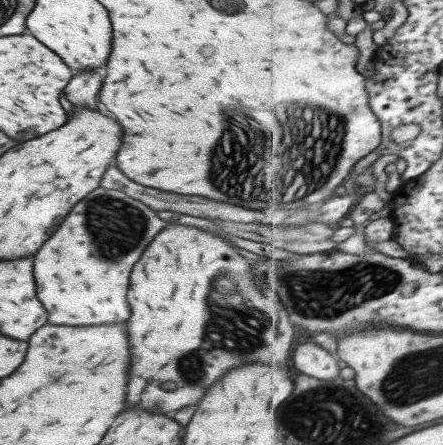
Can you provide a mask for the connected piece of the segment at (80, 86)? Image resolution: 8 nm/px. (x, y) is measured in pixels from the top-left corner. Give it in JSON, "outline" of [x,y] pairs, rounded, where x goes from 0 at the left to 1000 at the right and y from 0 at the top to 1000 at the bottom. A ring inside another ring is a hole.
{"outline":[[[217,160],[172,164],[144,196],[144,213],[172,240],[217,245],[217,209],[226,200],[226,182],[230,173]]]}

